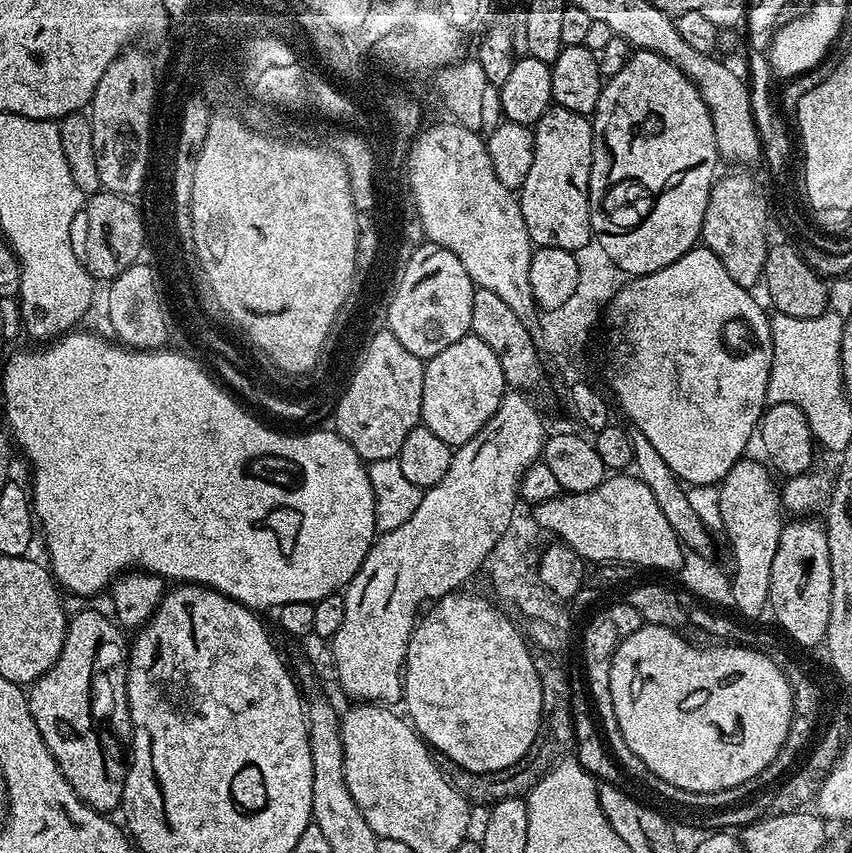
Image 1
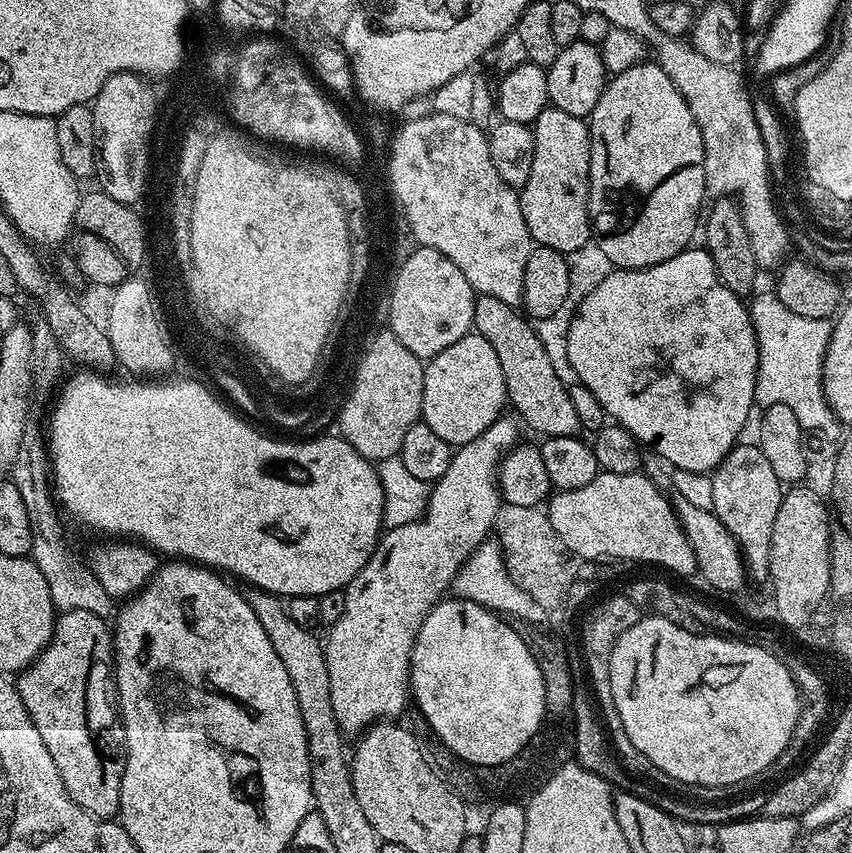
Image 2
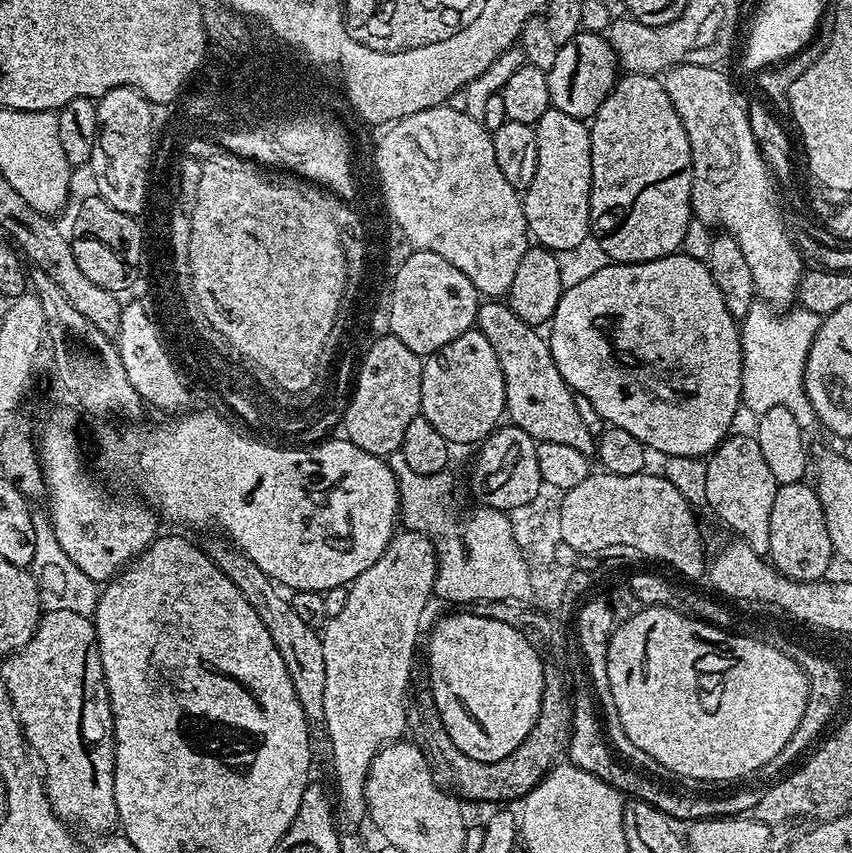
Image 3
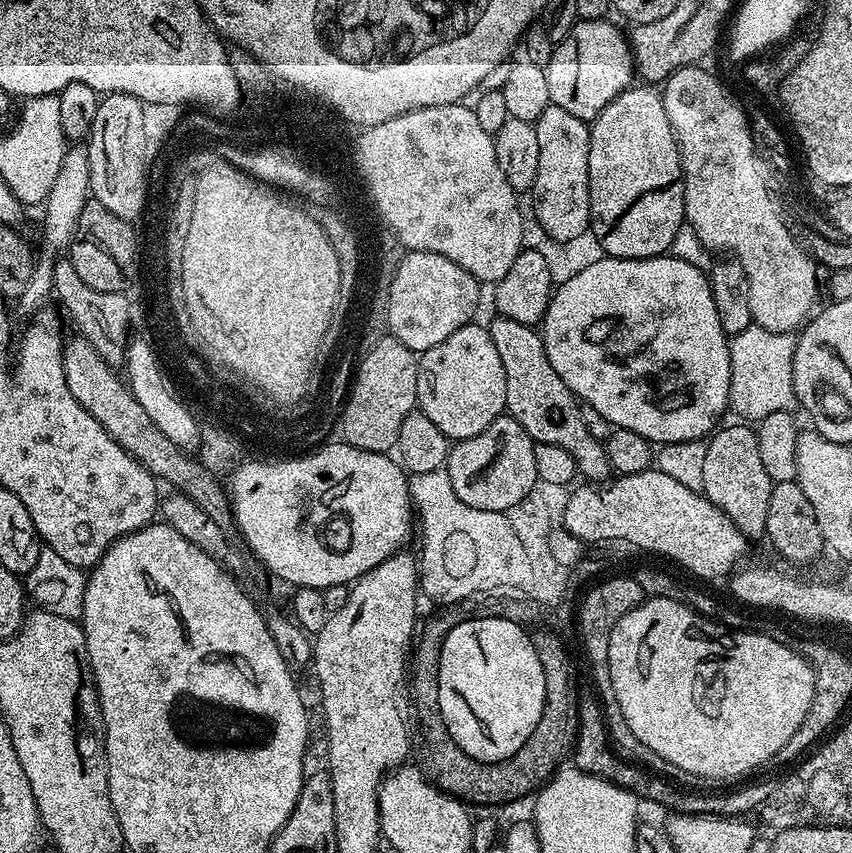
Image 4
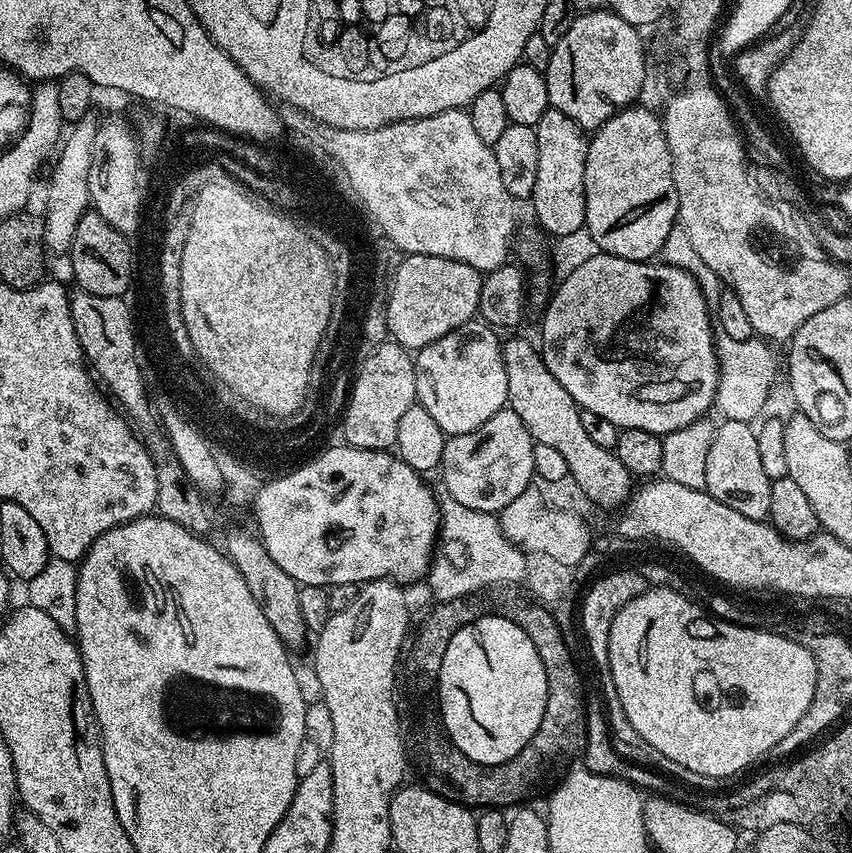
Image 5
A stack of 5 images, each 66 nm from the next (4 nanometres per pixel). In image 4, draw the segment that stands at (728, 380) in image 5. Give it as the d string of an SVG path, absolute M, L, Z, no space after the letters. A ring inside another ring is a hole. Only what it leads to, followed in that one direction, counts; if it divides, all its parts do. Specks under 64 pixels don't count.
M752 325L740 332L729 341L731 350L731 411L736 412L739 419L748 422L758 422L767 415L793 411L797 407L796 391L793 386L793 354L796 349L796 339L791 333L772 332L764 327Z

